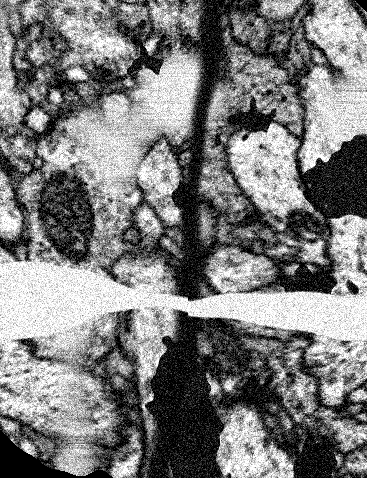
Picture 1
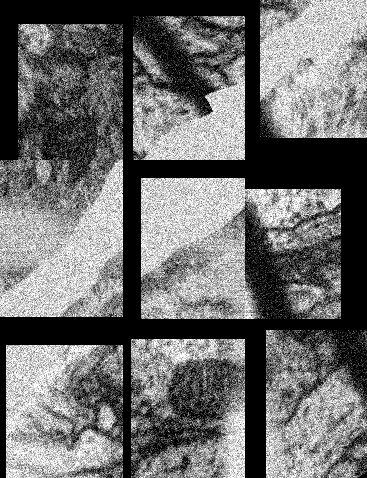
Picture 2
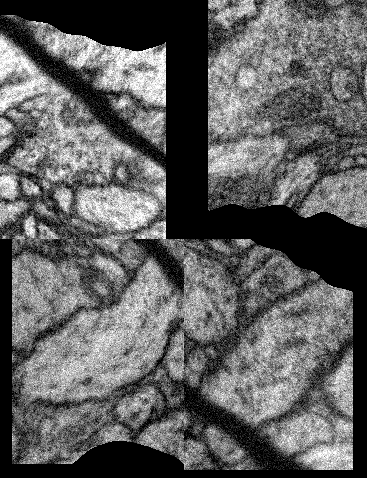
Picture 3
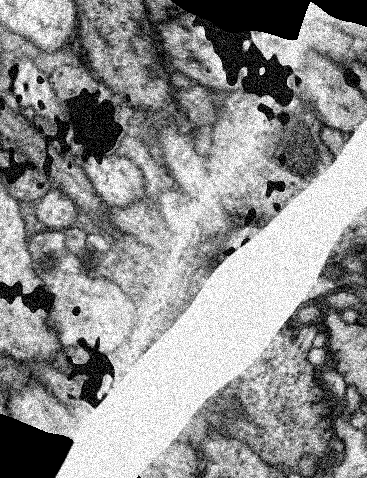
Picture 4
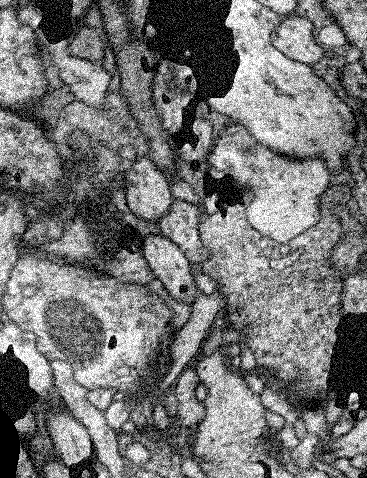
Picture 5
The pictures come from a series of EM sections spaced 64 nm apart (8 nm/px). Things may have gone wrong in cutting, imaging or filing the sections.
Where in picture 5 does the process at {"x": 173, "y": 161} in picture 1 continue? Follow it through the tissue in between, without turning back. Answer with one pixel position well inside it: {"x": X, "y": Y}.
{"x": 166, "y": 260}

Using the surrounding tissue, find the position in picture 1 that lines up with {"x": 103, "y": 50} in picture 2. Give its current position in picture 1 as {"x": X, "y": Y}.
{"x": 299, "y": 84}

